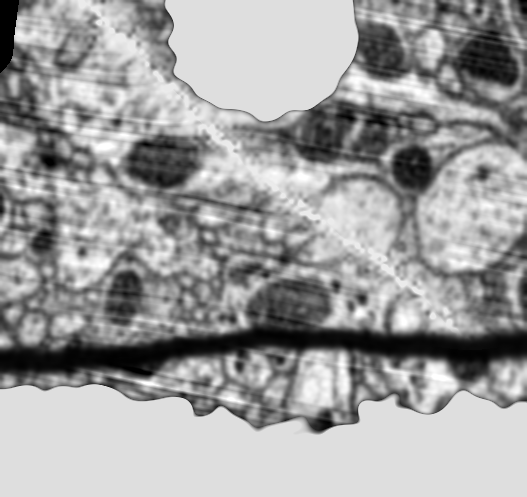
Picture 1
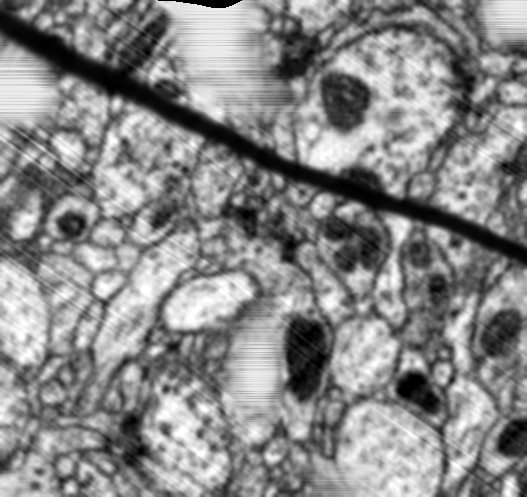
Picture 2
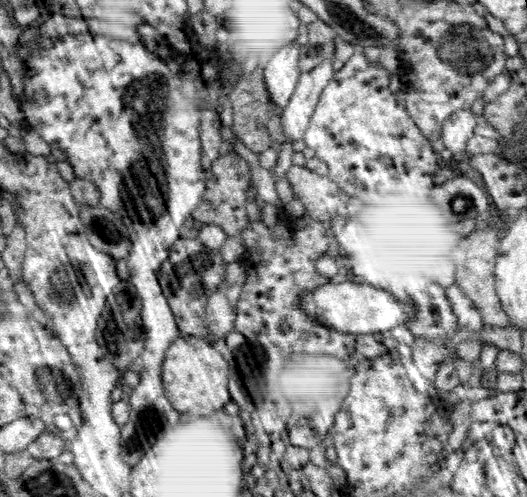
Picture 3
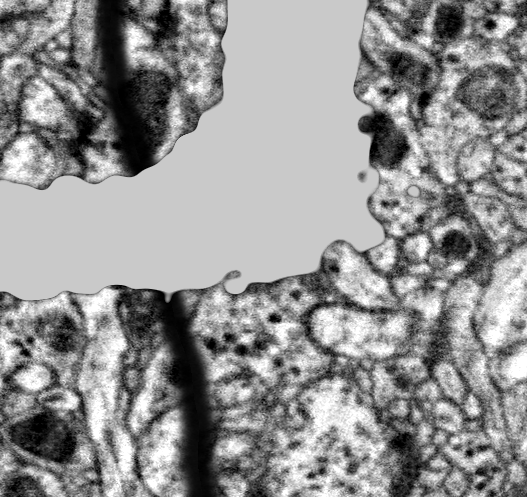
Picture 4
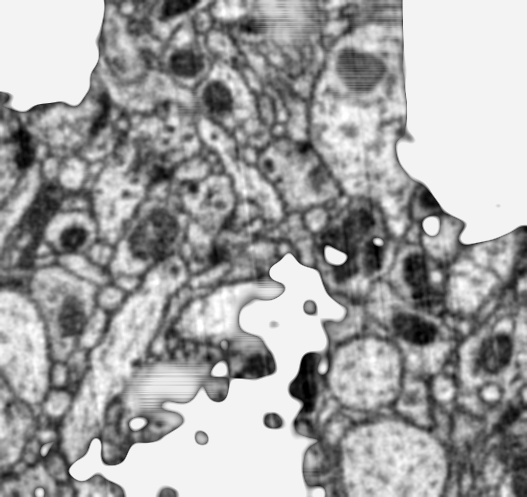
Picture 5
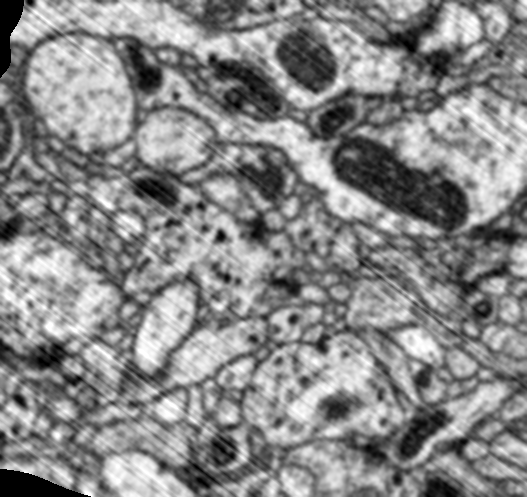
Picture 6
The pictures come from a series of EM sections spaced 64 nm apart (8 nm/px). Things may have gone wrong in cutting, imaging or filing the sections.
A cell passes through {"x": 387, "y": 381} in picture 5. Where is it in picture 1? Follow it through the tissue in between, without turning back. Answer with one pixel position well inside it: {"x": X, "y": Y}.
{"x": 369, "y": 211}

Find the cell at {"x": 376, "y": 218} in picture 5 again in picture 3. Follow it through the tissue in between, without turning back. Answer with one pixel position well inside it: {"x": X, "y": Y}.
{"x": 185, "y": 279}

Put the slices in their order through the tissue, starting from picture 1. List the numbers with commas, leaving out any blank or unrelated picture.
1, 4, 6, 3, 2, 5

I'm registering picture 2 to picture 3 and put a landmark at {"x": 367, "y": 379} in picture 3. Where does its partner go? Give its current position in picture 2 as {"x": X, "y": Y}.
{"x": 190, "y": 385}

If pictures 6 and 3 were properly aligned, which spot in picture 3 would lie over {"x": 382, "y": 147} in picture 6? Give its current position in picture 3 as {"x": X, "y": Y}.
{"x": 121, "y": 179}

